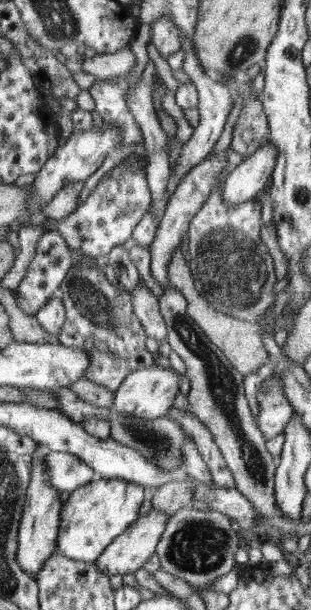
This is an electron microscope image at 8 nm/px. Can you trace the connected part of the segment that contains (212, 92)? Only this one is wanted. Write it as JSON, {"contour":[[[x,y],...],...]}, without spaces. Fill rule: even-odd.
{"contour":[[[182,39],[181,48],[185,52],[182,69],[191,77],[191,81],[193,81],[191,84],[194,84],[198,91],[200,119],[198,126],[194,128],[192,136],[181,149],[179,157],[177,158],[177,165],[174,168],[171,168],[167,184],[168,196],[171,196],[171,194],[175,192],[177,185],[179,185],[179,182],[183,179],[185,173],[189,173],[191,167],[195,167],[195,165],[203,161],[203,159],[205,159],[213,150],[215,143],[219,140],[219,136],[221,136],[221,132],[223,132],[223,126],[227,124],[227,116],[229,116],[231,108],[233,108],[233,95],[231,95],[228,88],[201,69],[199,60],[197,60],[195,48],[193,48],[192,40]]]}

